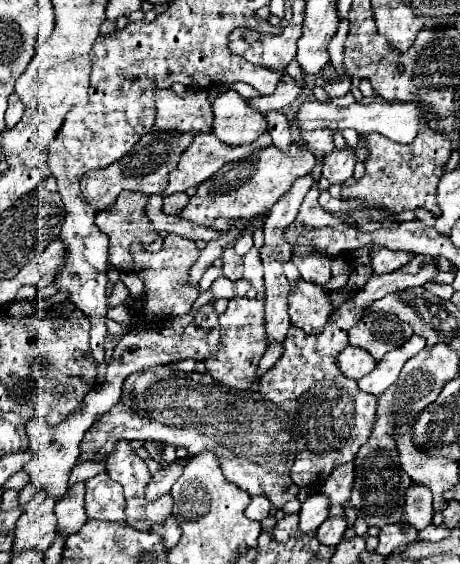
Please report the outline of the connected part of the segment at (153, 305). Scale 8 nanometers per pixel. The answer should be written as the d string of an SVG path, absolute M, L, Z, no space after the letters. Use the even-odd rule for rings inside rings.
M168 234L164 238L164 246L160 252L150 254L150 252L138 252L138 254L146 254L138 268L134 268L136 276L144 282L144 299L136 299L133 301L131 311L144 311L146 314L152 315L152 319L148 321L148 326L160 326L157 323L163 318L172 319L182 314L188 314L194 300L200 294L200 288L190 284L188 280L188 272L192 268L192 264L200 258L200 250L196 248L196 244L188 238L182 238L178 234Z

